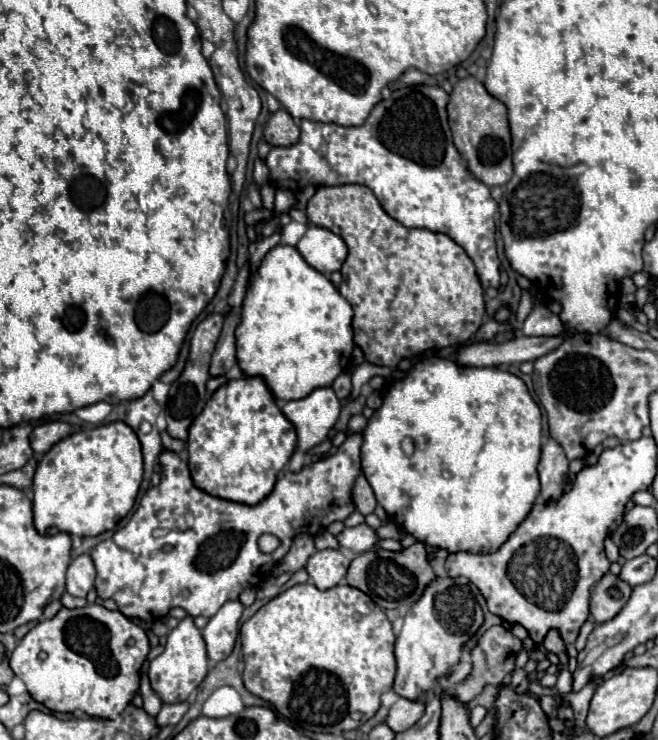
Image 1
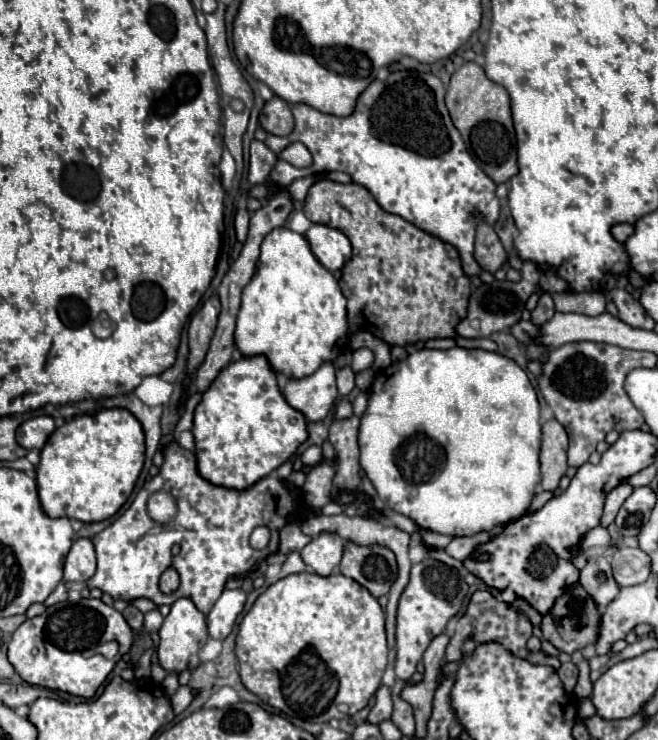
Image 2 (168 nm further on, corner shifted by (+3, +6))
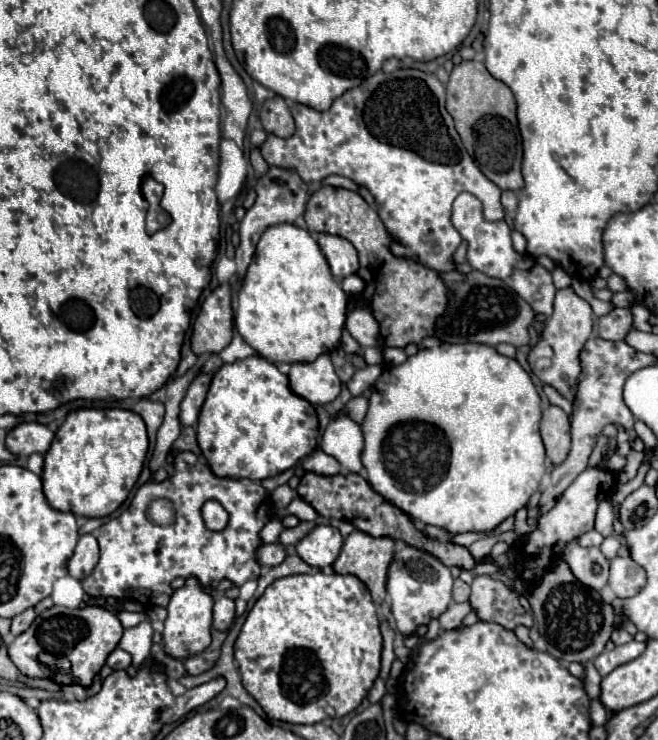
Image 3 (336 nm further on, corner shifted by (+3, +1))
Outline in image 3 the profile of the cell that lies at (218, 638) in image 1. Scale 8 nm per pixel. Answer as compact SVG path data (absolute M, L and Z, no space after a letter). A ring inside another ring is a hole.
M223 596L219 600L215 600L215 608L213 608L213 626L217 630L227 630L231 626L235 618L235 600Z

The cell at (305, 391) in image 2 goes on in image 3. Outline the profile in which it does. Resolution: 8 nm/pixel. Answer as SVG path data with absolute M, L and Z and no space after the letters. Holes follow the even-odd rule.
M325 352L313 362L295 362L289 372L291 390L313 406L327 404L341 392L341 380L333 370L331 356Z

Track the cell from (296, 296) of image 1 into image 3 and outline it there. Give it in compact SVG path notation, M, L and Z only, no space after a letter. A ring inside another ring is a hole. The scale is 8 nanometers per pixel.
M295 224L269 226L255 250L255 256L247 268L243 284L237 292L235 330L243 340L253 346L269 362L301 362L301 358L317 358L321 350L333 350L339 346L341 330L347 314L347 294L335 282L331 268L317 244L317 240Z

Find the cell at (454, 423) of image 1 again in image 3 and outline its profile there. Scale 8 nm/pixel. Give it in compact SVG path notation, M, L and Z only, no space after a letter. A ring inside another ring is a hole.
M477 342L467 344L441 344L435 348L421 348L417 354L409 356L403 364L387 366L379 380L373 386L373 394L369 398L369 410L361 424L365 436L363 448L363 466L369 472L369 484L377 490L385 500L393 502L399 510L409 514L415 520L421 520L431 526L445 528L453 534L461 532L485 532L497 528L505 518L513 516L519 508L527 504L527 500L537 492L541 476L545 472L545 446L539 436L541 422L541 396L531 382L531 376L521 368L515 358L501 356L493 346L481 346Z

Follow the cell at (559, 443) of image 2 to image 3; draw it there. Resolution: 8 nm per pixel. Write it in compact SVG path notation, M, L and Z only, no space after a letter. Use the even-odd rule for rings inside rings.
M549 406L543 410L541 436L547 450L547 458L557 466L571 450L571 430L569 416L559 406Z

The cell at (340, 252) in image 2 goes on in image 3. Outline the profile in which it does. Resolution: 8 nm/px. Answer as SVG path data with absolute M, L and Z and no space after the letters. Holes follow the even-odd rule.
M319 234L317 242L319 242L335 278L339 278L339 280L347 278L359 270L357 250L349 240L341 238L341 236L333 236L333 234Z

